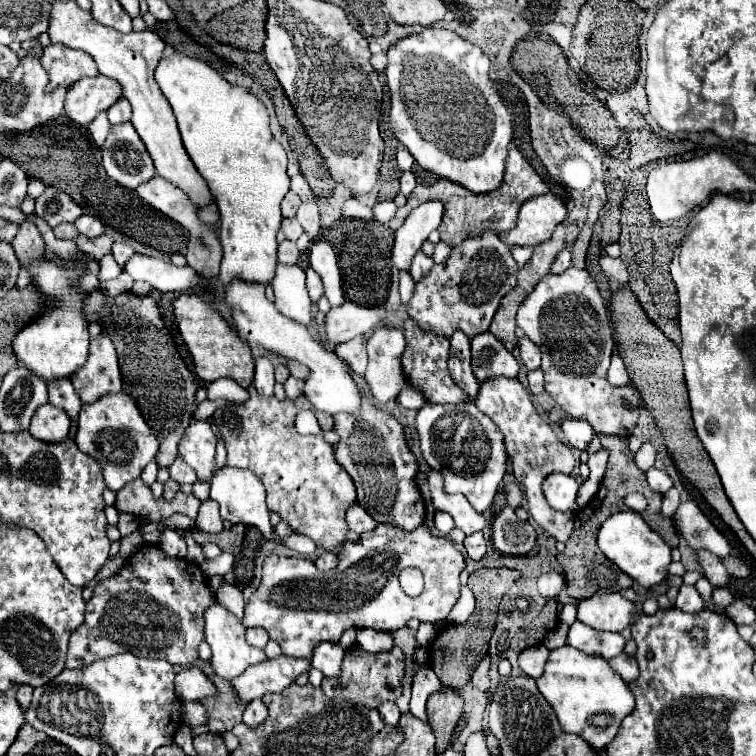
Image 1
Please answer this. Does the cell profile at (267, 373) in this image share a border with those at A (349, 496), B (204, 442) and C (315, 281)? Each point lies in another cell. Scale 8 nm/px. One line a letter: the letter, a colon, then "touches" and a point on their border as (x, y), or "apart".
A: touches (260, 395)
B: apart
C: apart

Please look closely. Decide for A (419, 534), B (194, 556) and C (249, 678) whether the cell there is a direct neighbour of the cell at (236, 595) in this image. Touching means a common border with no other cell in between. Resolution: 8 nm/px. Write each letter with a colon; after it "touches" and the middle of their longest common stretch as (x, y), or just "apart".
A: touches (244, 610)
B: apart
C: apart

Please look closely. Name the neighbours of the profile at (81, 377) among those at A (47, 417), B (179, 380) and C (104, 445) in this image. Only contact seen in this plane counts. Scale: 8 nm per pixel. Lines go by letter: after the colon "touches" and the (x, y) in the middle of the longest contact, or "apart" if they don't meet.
A: apart
B: touches (117, 357)
C: touches (102, 397)

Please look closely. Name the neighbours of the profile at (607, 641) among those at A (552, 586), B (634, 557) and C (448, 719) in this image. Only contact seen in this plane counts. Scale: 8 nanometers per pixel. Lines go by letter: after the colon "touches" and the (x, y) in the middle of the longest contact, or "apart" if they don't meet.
A: apart
B: apart
C: apart

